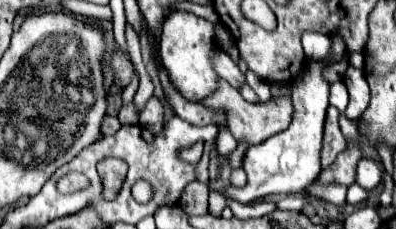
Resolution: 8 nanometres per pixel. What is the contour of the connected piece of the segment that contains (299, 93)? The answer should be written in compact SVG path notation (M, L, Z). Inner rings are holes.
M329 35L331 55L317 61L307 61L305 69L293 81L293 119L289 127L263 143L249 146L243 159L243 169L247 173L247 184L243 189L233 185L223 189L223 195L231 201L249 205L267 195L291 195L303 191L315 181L321 171L321 147L323 147L323 125L329 107L329 81L325 79L325 69L337 63L345 53L345 41L339 35Z

